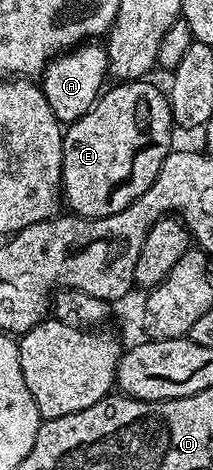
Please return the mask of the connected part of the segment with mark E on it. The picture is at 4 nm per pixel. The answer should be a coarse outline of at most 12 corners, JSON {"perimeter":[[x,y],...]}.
{"perimeter":[[109,86],[64,131],[82,219],[122,213],[173,150],[167,94]]}

